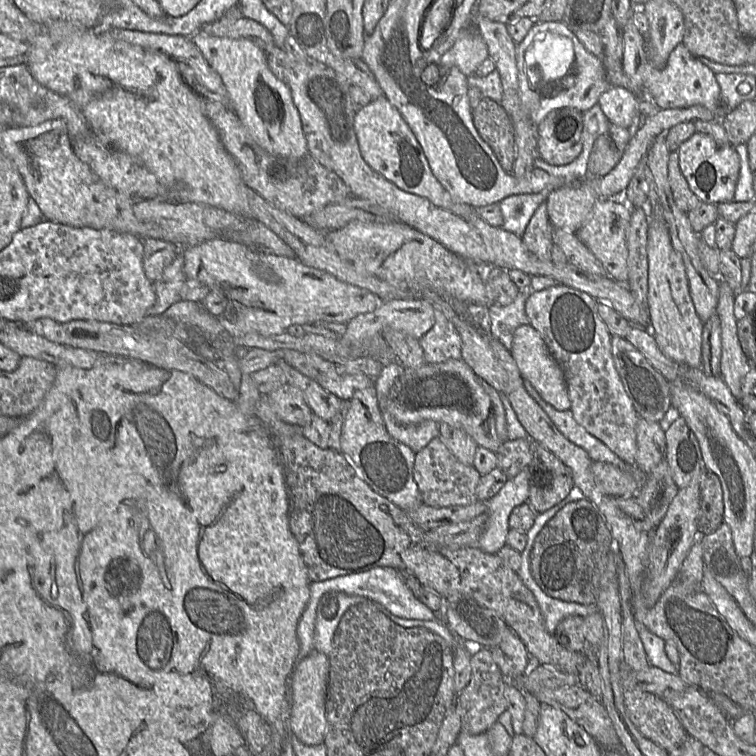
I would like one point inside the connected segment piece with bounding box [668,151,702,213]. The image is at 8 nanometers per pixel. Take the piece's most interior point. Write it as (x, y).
(685, 199)

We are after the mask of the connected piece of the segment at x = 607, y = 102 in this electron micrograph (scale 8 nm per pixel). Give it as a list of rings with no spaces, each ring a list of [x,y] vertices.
[[[610,86],[600,96],[597,105],[611,124],[629,129],[641,116],[639,99],[623,87]]]

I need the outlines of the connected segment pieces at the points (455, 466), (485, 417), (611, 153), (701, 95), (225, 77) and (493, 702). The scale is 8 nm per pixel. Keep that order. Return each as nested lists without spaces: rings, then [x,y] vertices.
[[[439,438],[415,453],[413,478],[417,484],[421,501],[432,507],[467,506],[478,500],[476,487],[481,475],[473,466],[460,462]]]
[[[450,359],[403,369],[401,376],[390,389],[384,410],[403,425],[423,421],[446,423],[463,430],[478,446],[496,452],[501,444],[496,423],[505,414],[502,395],[506,396],[478,377],[462,359]]]
[[[608,134],[599,136],[592,148],[588,160],[589,176],[603,177],[609,174],[619,163],[622,157]]]
[[[680,43],[674,48],[665,67],[658,68],[650,62],[646,64],[642,91],[658,109],[686,108],[699,105],[711,111],[722,111],[723,116],[720,86],[715,73],[692,55],[684,43]]]
[[[197,32],[192,35],[208,64],[221,77],[229,97],[229,107],[240,119],[252,139],[268,153],[283,158],[301,158],[307,152],[302,121],[289,87],[278,79],[267,64],[265,52],[248,39],[214,37]]]
[[[485,647],[470,657],[471,679],[459,696],[457,714],[460,717],[461,730],[472,735],[485,733],[507,710],[503,675],[496,664],[491,651]]]

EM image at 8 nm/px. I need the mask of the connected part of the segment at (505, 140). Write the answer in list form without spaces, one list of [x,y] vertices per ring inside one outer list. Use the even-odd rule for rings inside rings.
[[[482,97],[471,109],[473,124],[493,151],[504,171],[512,173],[515,161],[514,131],[504,108],[492,99]]]

